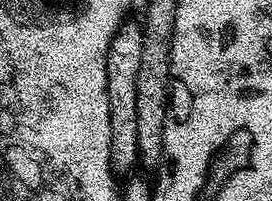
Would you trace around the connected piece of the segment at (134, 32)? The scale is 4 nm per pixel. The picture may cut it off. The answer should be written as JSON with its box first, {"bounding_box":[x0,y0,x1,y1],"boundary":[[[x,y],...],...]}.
{"bounding_box":[107,20,143,175],"boundary":[[[124,20],[119,25],[109,48],[107,57],[107,95],[109,96],[109,128],[111,129],[111,169],[116,175],[126,175],[131,165],[139,159],[137,144],[137,68],[141,68],[141,44],[143,43],[143,27],[138,21]]]}

